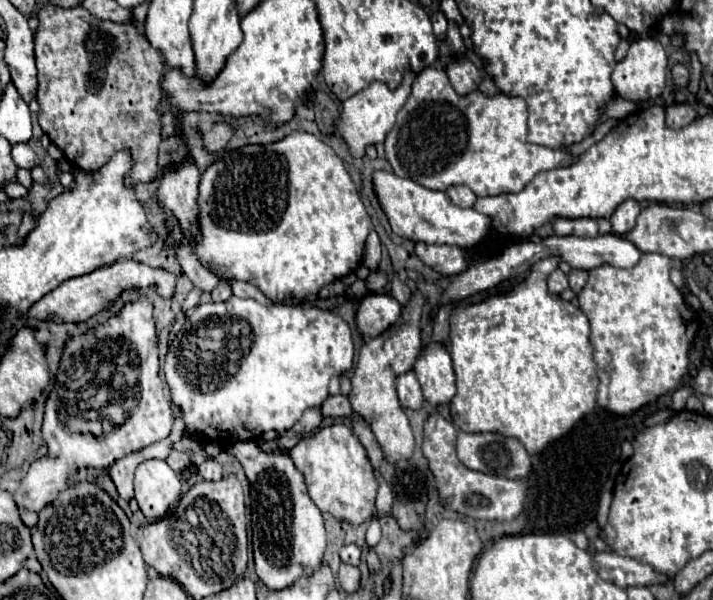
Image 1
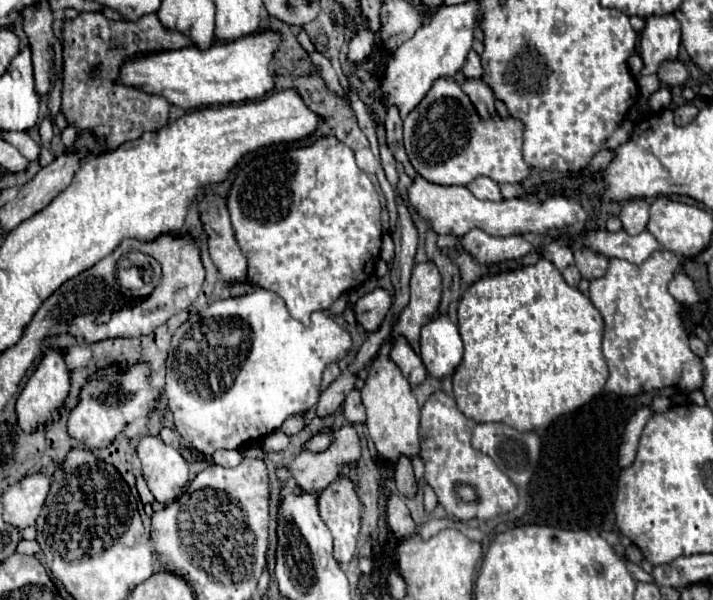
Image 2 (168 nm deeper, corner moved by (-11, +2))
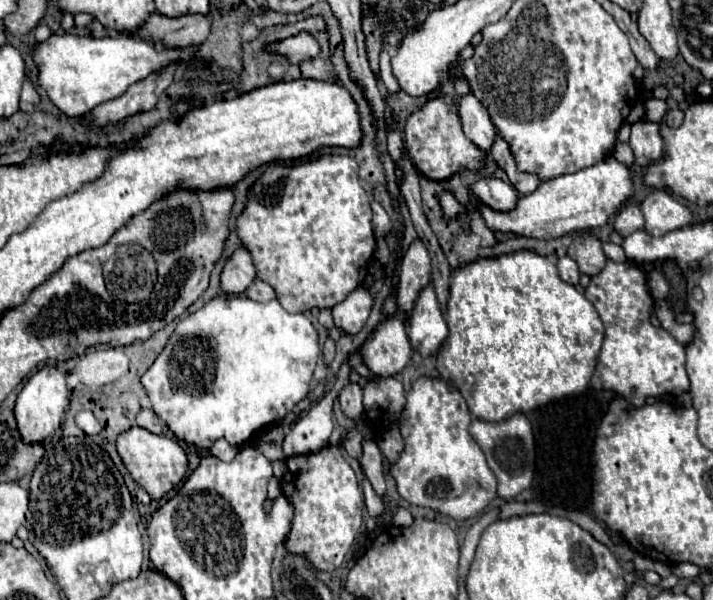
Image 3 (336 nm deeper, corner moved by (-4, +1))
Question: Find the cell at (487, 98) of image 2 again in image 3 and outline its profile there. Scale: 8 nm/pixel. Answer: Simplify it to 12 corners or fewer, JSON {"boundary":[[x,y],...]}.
{"boundary":[[473,94],[459,100],[465,138],[489,154],[497,138]]}

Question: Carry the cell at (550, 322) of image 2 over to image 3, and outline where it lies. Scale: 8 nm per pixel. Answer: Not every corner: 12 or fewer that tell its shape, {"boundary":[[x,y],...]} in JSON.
{"boundary":[[531,250],[451,272],[439,374],[497,422],[587,388],[593,304]]}

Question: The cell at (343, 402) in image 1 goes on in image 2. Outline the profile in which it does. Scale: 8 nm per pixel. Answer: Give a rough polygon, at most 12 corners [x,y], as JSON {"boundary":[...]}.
{"boundary":[[352,389],[342,411],[350,423],[364,423],[360,391]]}

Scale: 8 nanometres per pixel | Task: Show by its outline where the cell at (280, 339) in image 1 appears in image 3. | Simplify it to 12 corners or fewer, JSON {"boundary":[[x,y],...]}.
{"boundary":[[215,298],[141,376],[187,444],[233,446],[299,404],[317,330]]}

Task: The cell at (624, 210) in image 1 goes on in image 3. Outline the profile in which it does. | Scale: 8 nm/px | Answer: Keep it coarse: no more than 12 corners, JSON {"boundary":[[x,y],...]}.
{"boundary":[[637,204],[625,206],[613,220],[623,238],[645,224]]}

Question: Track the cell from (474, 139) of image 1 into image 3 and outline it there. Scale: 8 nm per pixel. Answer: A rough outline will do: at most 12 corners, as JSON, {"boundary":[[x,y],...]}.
{"boundary":[[433,98],[407,118],[409,160],[431,180],[477,170],[485,154],[457,110]]}

